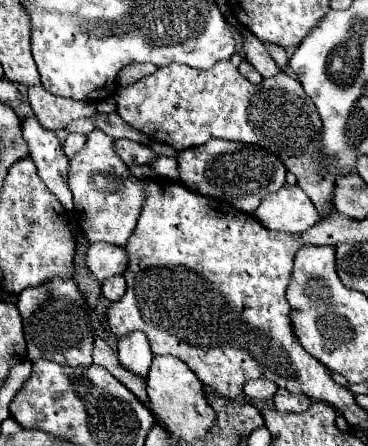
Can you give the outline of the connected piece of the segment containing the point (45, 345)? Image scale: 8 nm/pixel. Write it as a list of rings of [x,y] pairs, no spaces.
[[[52,278],[36,288],[26,288],[20,292],[16,306],[24,320],[24,336],[30,360],[46,358],[66,366],[92,364],[92,342],[100,328],[100,322],[78,292],[74,280]]]

